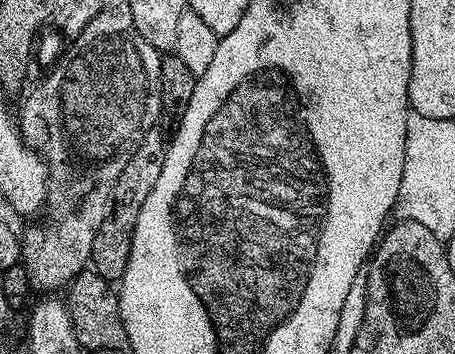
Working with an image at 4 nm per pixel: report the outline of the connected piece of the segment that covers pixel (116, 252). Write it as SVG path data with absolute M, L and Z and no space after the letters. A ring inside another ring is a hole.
M157 128L149 129L146 138L140 143L140 147L128 159L128 167L118 180L118 188L114 190L112 198L112 212L106 218L106 222L98 229L96 239L92 243L92 255L90 265L93 272L98 273L105 281L111 283L121 282L124 271L128 267L128 255L132 251L132 235L136 227L136 219L140 215L140 207L144 207L144 199L148 199L148 191L156 187L156 179L160 179L160 171L164 167L167 142L162 141Z

